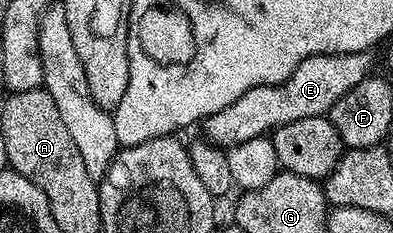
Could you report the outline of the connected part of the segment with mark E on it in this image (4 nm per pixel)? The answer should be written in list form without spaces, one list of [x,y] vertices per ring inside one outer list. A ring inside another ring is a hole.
[[[366,50],[354,53],[322,53],[310,56],[297,65],[292,73],[280,85],[261,85],[250,88],[236,102],[228,104],[214,112],[204,122],[205,138],[222,148],[230,148],[237,143],[265,136],[284,123],[297,119],[321,117],[329,114],[337,99],[342,98],[357,83],[371,74],[375,52]]]

